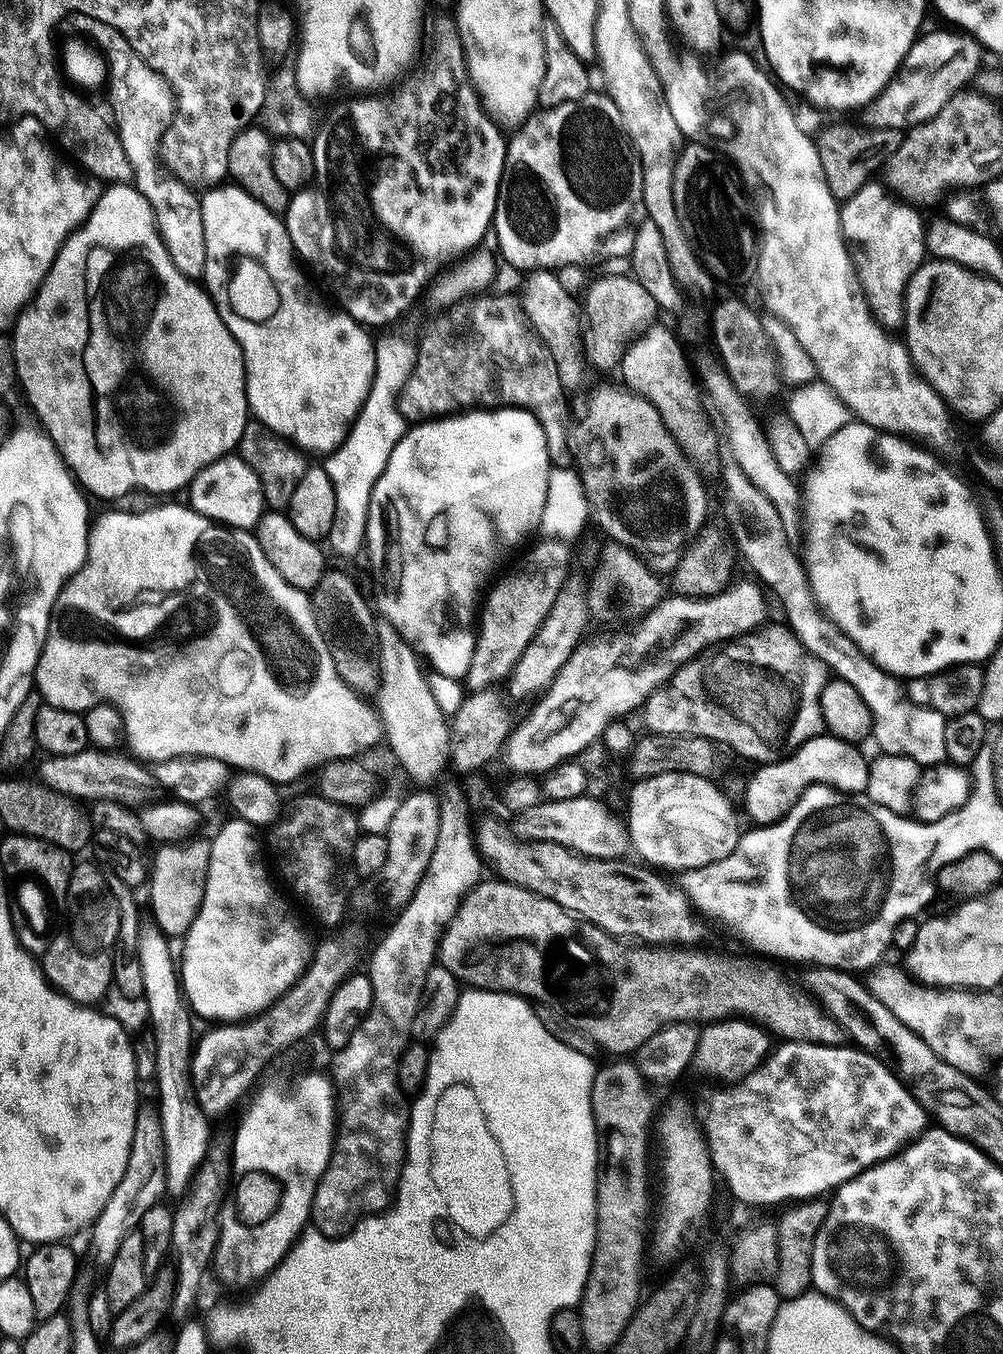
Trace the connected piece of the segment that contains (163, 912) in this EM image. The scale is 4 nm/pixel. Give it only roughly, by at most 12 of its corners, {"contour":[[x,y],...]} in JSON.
{"contour":[[211,843],[160,844],[147,903],[168,938],[187,936]]}

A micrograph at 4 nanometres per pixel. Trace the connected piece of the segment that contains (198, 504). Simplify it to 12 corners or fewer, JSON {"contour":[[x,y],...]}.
{"contour":[[238,454],[206,465],[187,503],[229,528],[266,510],[258,474]]}

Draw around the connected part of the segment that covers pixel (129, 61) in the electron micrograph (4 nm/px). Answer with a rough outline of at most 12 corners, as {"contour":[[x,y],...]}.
{"contour":[[112,60],[114,124],[129,162],[157,155],[176,114],[167,78]]}

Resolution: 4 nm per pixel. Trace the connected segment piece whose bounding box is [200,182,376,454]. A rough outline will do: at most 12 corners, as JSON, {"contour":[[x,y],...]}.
{"contour":[[200,196],[202,284],[251,415],[332,452],[372,385],[369,329],[300,273],[283,219]]}

